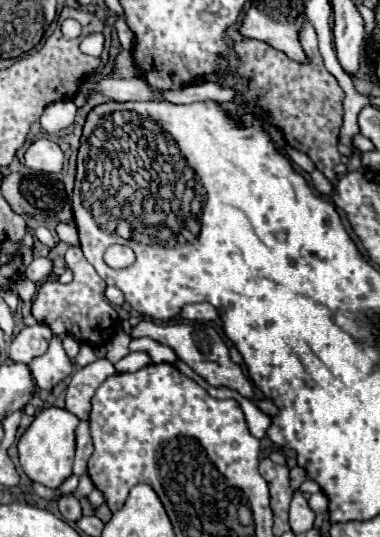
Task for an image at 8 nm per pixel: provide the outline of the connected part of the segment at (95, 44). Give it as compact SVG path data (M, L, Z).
M98 32L98 34L86 36L80 44L80 50L90 56L100 56L102 53L102 46L104 46L104 36Z

